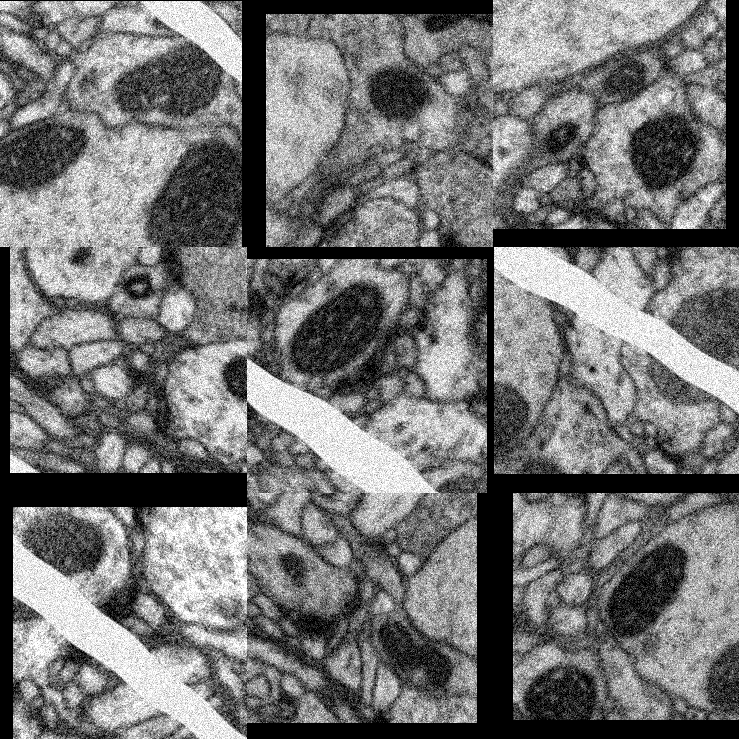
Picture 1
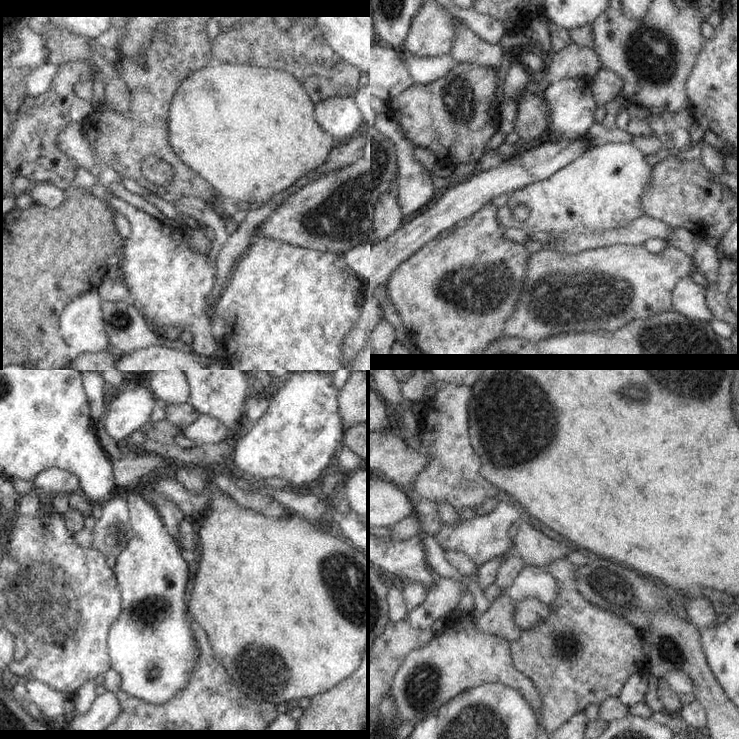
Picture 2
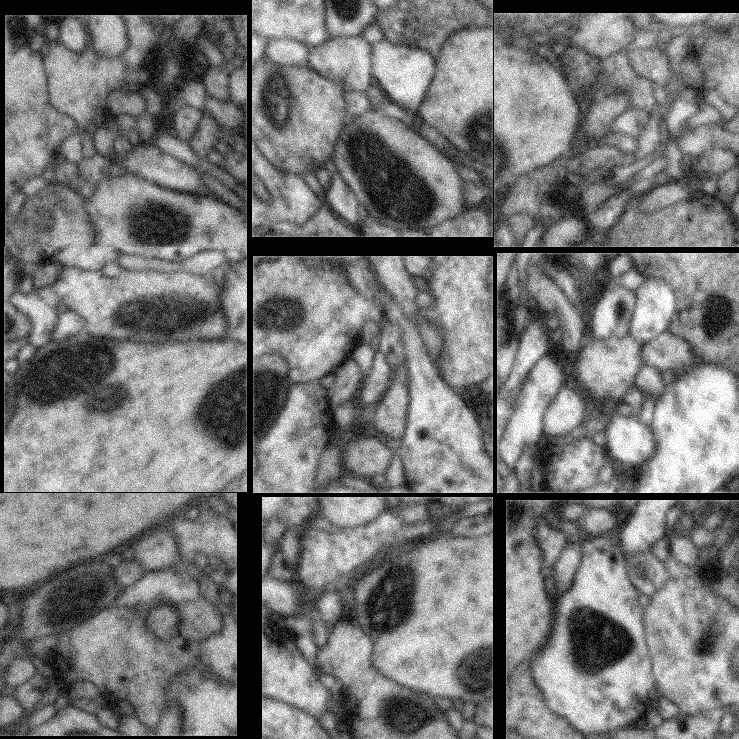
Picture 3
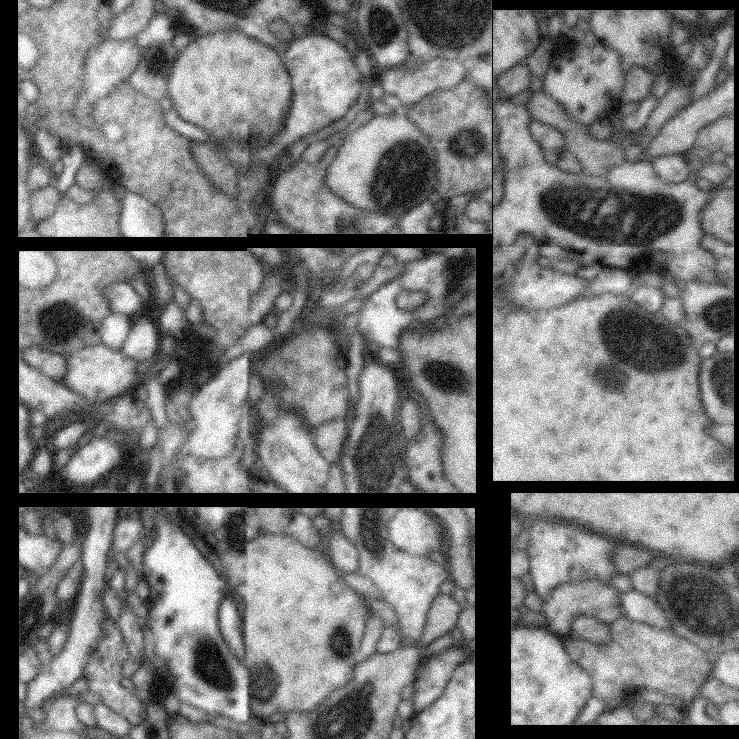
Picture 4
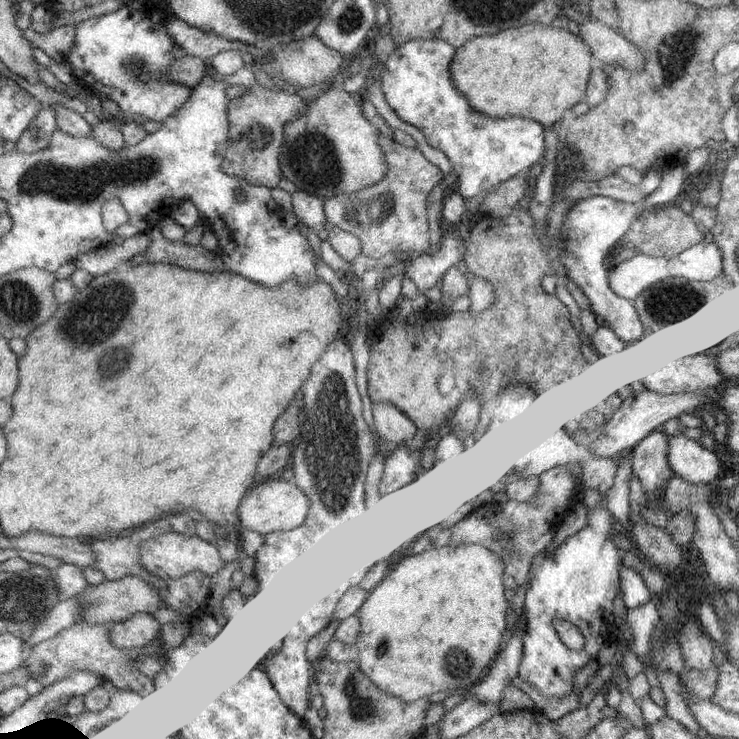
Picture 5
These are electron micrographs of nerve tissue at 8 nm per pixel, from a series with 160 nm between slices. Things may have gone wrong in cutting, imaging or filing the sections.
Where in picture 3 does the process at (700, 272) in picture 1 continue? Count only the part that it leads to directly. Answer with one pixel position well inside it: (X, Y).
(691, 634)

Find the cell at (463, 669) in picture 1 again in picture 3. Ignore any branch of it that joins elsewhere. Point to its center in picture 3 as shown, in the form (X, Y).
(393, 173)

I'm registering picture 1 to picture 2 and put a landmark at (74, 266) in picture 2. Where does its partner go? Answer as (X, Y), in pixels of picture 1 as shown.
(461, 227)

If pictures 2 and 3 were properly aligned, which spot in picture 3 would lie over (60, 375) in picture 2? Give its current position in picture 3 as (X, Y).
(675, 387)

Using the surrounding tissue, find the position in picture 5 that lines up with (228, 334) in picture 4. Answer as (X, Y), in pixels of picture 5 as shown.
(515, 313)

